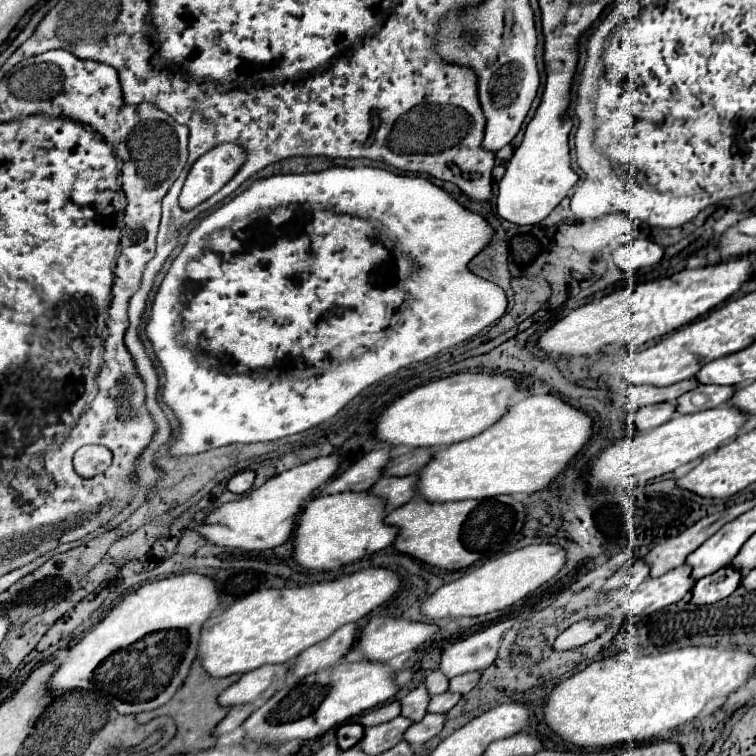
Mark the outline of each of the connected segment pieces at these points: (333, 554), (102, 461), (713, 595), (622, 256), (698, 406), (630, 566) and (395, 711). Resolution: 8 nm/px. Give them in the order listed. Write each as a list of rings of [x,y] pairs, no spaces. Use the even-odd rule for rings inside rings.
[[[372,491],[334,493],[312,499],[304,505],[296,525],[294,559],[306,569],[336,569],[340,565],[358,561],[394,543],[400,529],[384,523],[388,515],[386,501]]]
[[[84,445],[74,455],[74,469],[82,477],[96,477],[104,473],[112,463],[112,453],[102,445]]]
[[[724,567],[712,575],[706,575],[704,579],[696,581],[692,591],[690,591],[690,603],[694,605],[706,605],[706,603],[716,603],[724,597],[728,597],[738,585],[740,585],[742,575],[732,569]]]
[[[632,239],[628,245],[622,245],[618,251],[614,251],[614,263],[626,273],[656,265],[662,257],[664,249],[650,239]]]
[[[698,385],[692,391],[684,393],[676,401],[678,413],[696,413],[712,407],[720,407],[732,399],[738,387],[720,387],[720,385]]]
[[[640,559],[628,561],[624,567],[620,567],[610,579],[606,579],[602,591],[612,591],[612,589],[620,589],[624,585],[638,585],[648,577],[648,567],[644,567],[644,563]]]
[[[390,701],[390,703],[384,703],[364,715],[358,717],[358,723],[362,727],[374,727],[374,725],[380,725],[384,721],[392,721],[396,715],[400,715],[400,703],[398,701]]]

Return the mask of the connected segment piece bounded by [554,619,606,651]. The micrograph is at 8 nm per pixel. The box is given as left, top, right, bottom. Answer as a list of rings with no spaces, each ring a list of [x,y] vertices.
[[[602,619],[578,621],[558,635],[558,639],[554,641],[554,649],[558,649],[558,651],[576,649],[576,647],[596,639],[604,629],[606,629],[606,621],[602,621]]]

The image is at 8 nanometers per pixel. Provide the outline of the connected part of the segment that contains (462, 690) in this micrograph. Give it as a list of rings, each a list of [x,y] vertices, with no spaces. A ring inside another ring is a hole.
[[[480,671],[464,673],[464,675],[458,675],[458,677],[450,679],[448,691],[456,691],[456,693],[460,693],[460,695],[466,695],[468,691],[472,691],[472,689],[476,687],[478,681],[480,681]]]

